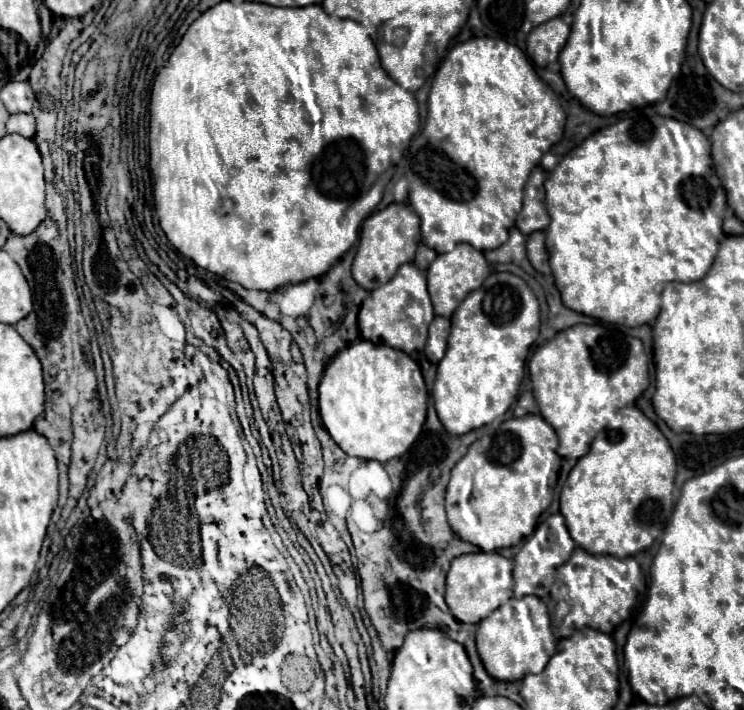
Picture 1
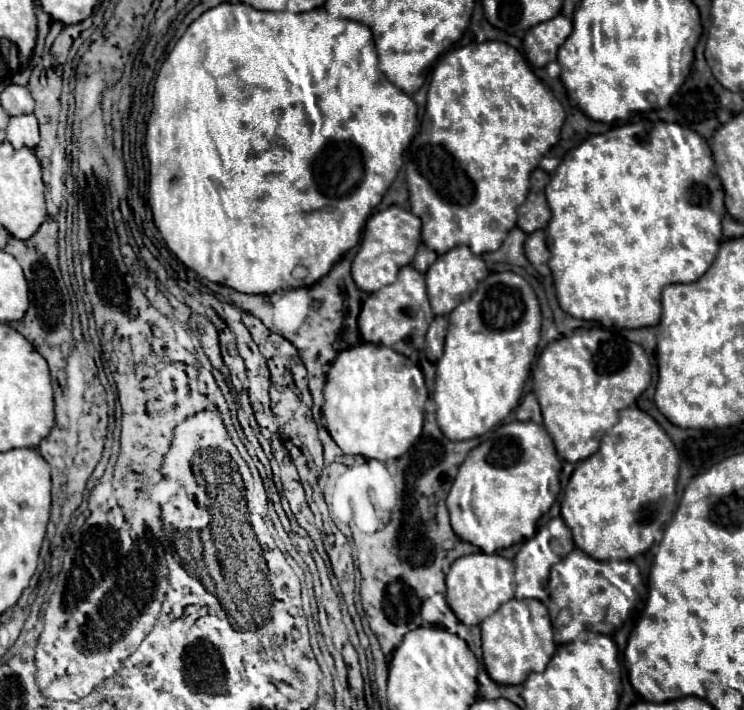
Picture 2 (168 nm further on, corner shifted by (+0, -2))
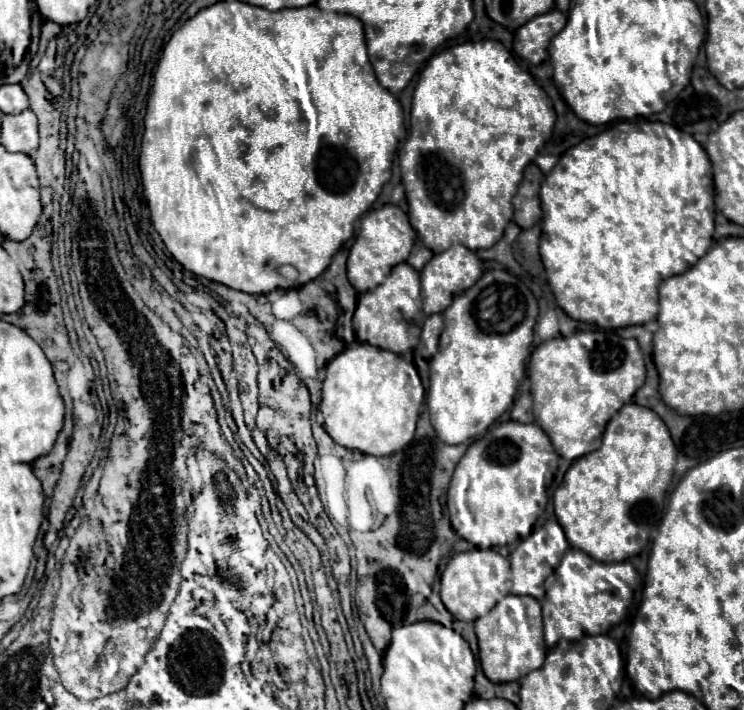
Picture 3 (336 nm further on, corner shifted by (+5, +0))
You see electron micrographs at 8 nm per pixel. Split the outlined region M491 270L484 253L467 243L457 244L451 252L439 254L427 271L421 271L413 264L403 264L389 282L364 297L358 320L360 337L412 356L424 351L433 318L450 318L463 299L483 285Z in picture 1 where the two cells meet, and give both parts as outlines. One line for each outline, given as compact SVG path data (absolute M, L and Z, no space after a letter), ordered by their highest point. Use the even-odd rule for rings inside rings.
M457 244L451 252L439 254L426 271L427 290L434 314L450 318L459 304L463 303L463 299L483 285L491 270L492 267L485 259L484 253L475 250L471 244Z
M403 264L389 282L366 295L362 302L358 320L362 339L391 346L412 356L424 351L429 324L436 316L427 290L426 271L413 264Z

